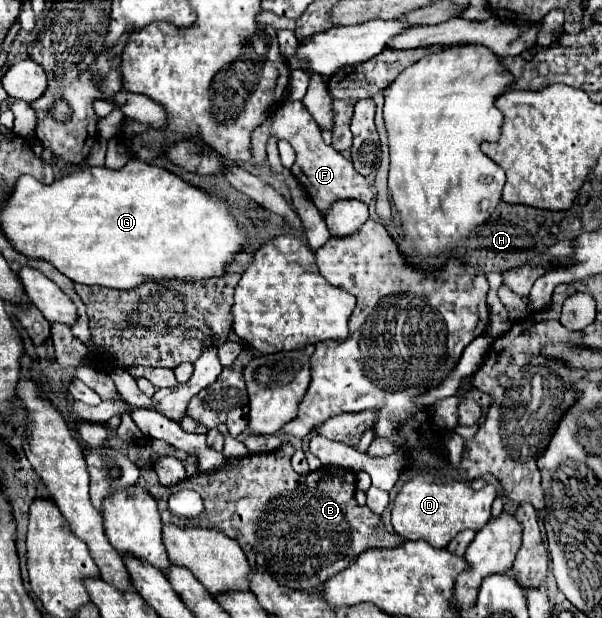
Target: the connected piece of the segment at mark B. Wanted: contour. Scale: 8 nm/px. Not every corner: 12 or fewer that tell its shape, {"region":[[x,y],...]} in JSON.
{"region":[[293,447],[193,489],[251,569],[317,589],[397,547],[355,473],[291,469]]}

